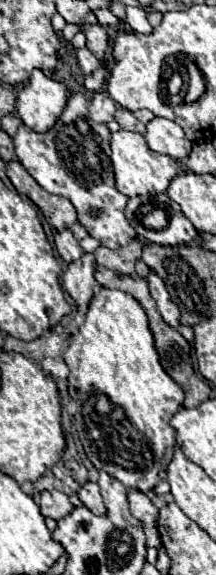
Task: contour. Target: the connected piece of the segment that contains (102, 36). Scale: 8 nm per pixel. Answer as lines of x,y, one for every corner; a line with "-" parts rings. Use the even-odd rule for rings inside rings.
88,24
84,26
84,34
86,34
86,48
98,58
102,60
108,48
108,34
100,24

